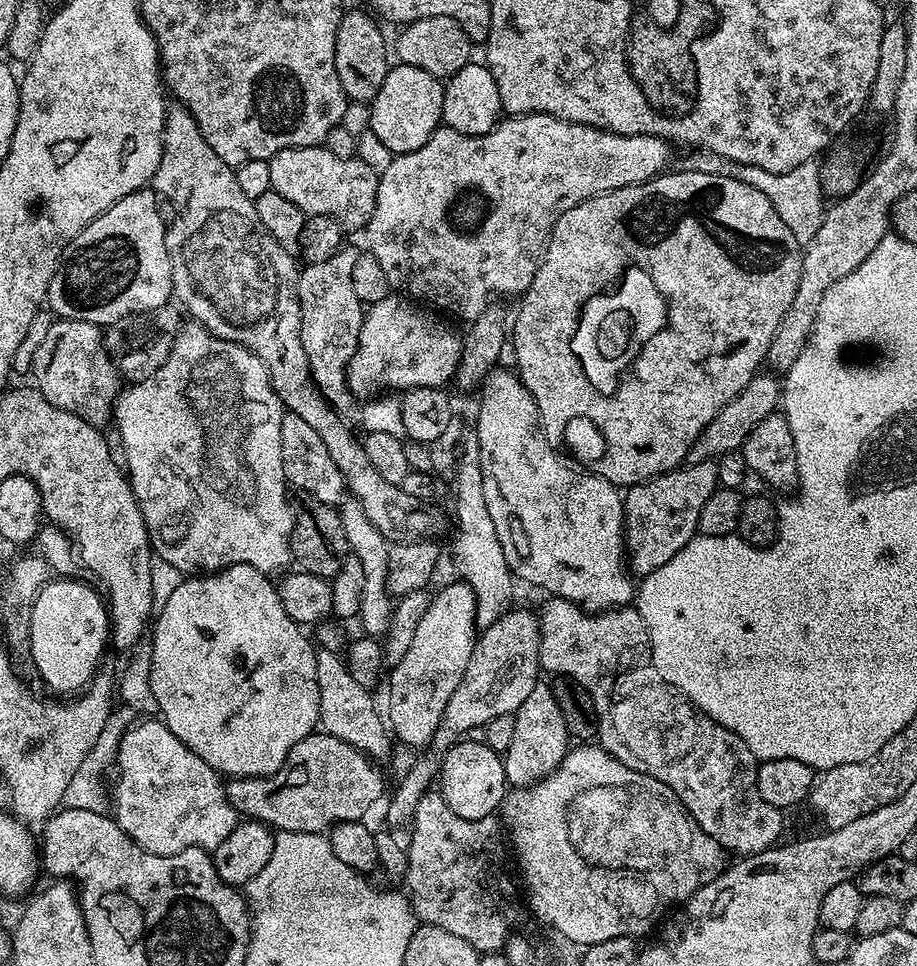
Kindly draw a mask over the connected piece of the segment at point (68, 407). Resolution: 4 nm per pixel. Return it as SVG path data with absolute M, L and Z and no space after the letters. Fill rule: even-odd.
M63 318L53 319L50 330L46 330L46 338L42 338L42 346L32 359L30 376L33 376L34 387L54 406L66 410L70 414L78 414L86 422L97 426L104 426L104 423L111 421L114 416L114 405L117 397L122 391L122 373L115 359L108 357L104 349L104 336L101 325L82 322L81 320L66 320Z

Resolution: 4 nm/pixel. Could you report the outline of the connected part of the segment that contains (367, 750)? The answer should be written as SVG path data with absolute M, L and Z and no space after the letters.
M317 651L316 681L320 699L319 727L323 731L329 732L334 738L342 738L342 742L354 746L369 758L384 756L391 750L393 741L390 739L390 732L381 709L379 712L372 701L373 693L354 682L347 663L340 654Z

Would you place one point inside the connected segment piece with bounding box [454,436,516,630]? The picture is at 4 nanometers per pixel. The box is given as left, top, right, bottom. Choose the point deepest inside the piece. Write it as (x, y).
(478, 558)

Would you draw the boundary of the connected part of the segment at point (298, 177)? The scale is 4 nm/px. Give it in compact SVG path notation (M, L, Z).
M328 146L278 150L278 154L267 160L272 191L294 202L294 206L298 206L305 217L327 218L359 233L366 228L374 212L380 177L374 169L366 166L366 162L349 156L339 156L338 153L331 152Z

